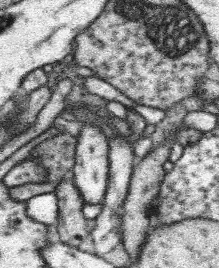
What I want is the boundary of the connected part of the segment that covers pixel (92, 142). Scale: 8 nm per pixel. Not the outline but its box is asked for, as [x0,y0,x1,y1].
[72,123,109,204]

